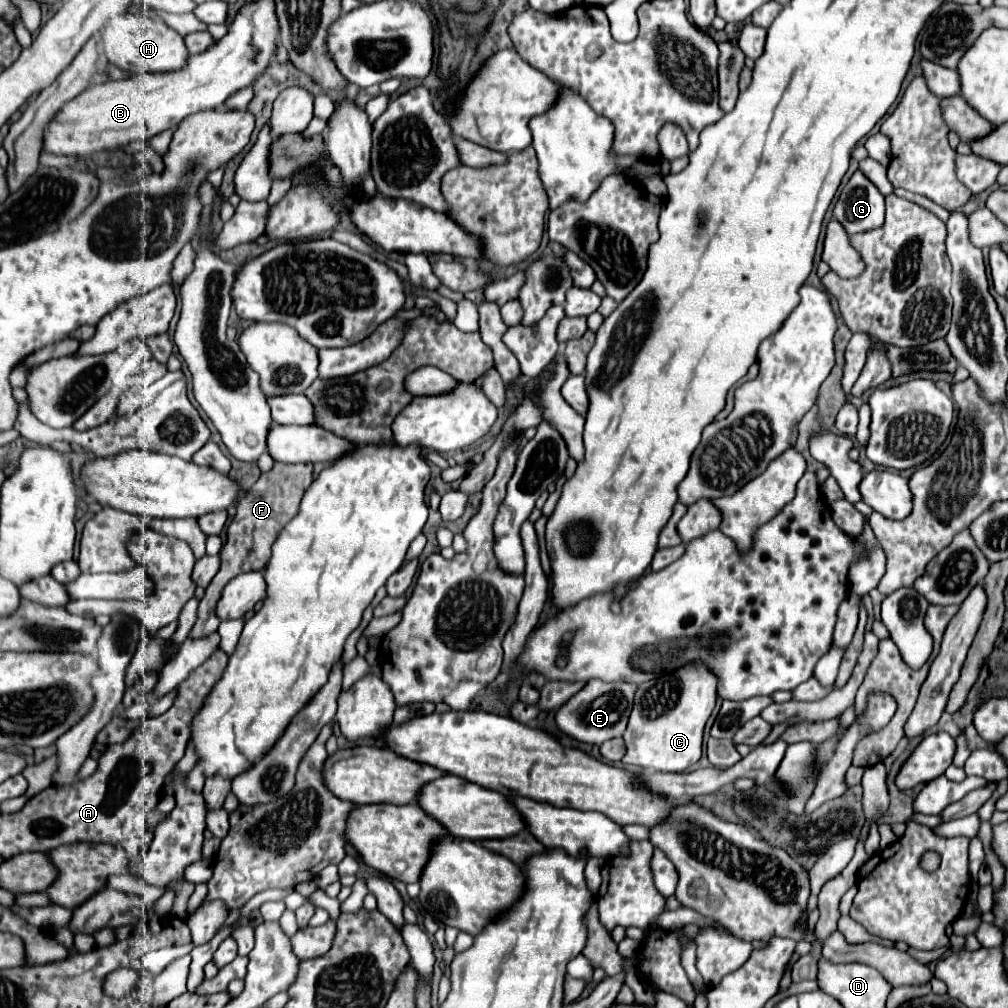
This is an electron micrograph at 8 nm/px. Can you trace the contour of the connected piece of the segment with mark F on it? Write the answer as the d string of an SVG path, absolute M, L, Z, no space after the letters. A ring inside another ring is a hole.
M276 462L274 468L268 474L262 474L258 482L248 490L248 494L240 500L238 512L228 526L228 540L220 552L222 566L220 572L212 578L210 586L206 588L204 598L200 600L198 606L198 618L196 624L192 626L188 638L206 638L212 632L218 630L218 616L216 616L216 602L220 600L222 588L238 574L242 572L252 572L252 570L264 570L268 560L270 560L270 548L280 534L280 530L296 516L302 494L306 488L312 484L312 464L282 464Z

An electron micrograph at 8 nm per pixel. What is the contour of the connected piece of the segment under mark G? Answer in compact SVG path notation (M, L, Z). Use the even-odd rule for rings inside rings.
M856 170L840 192L834 218L850 236L876 230L884 224L884 196L860 170Z

